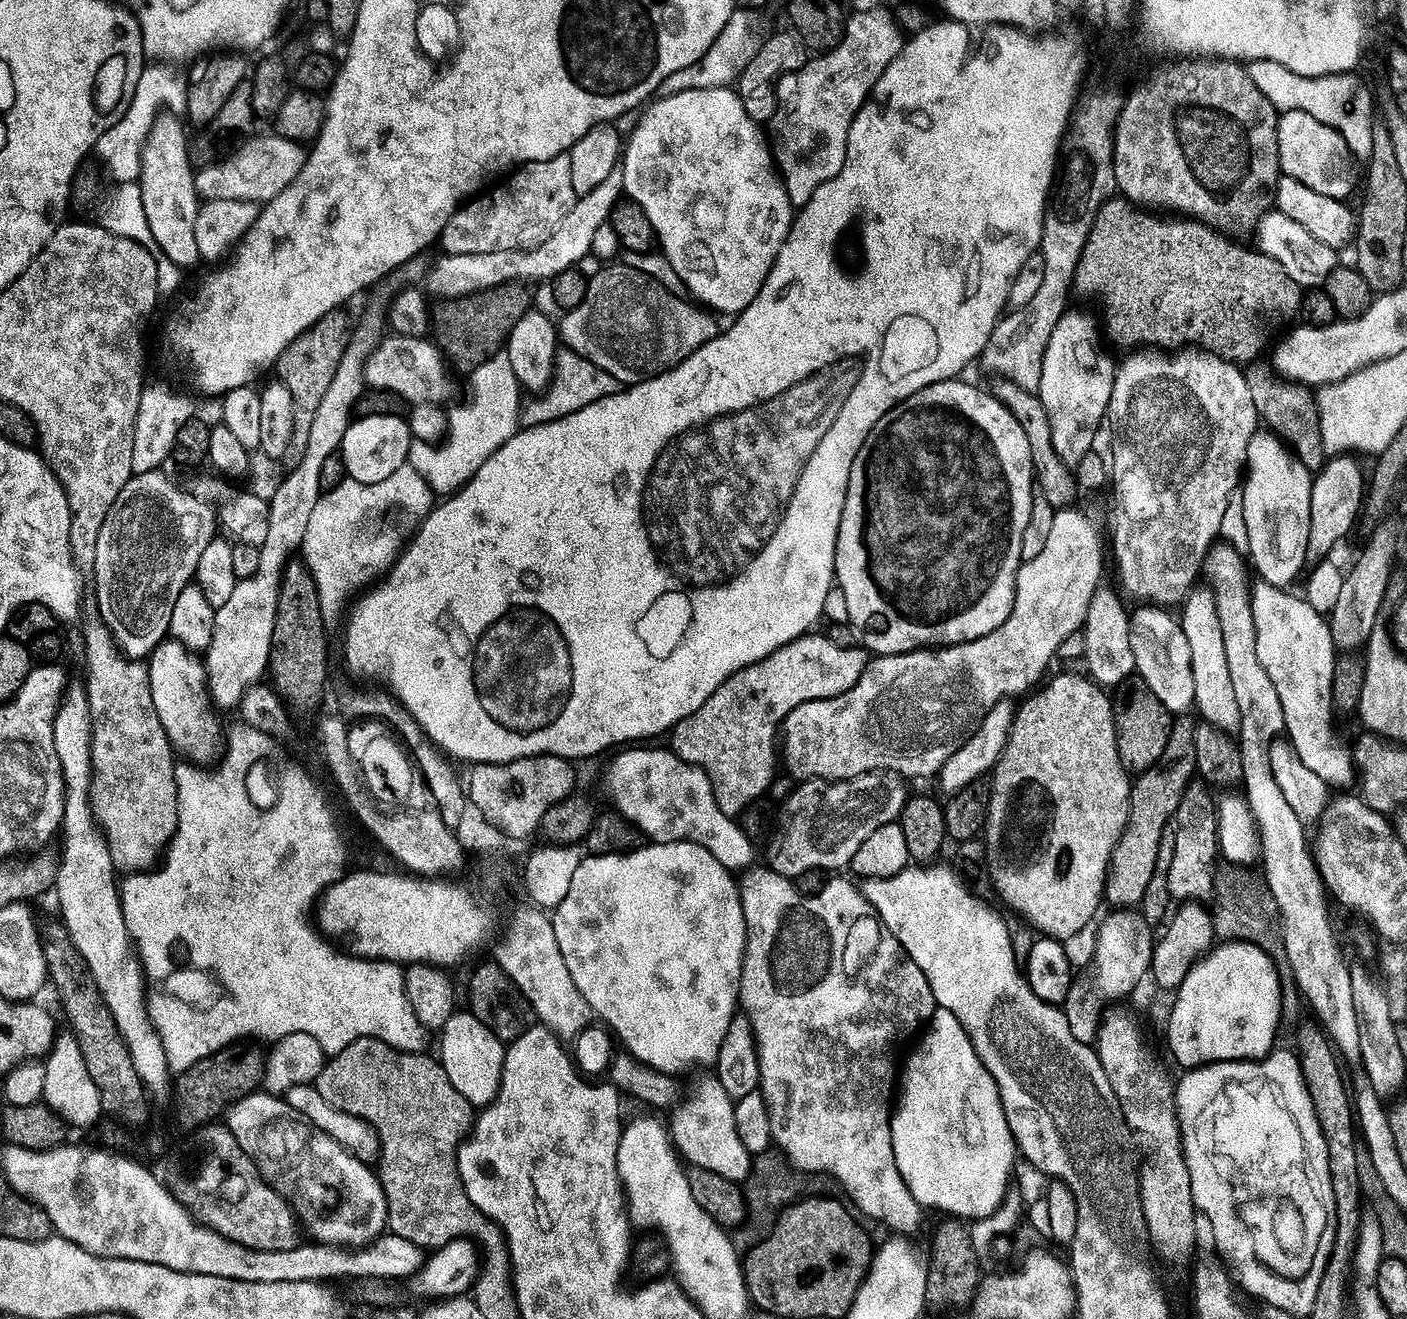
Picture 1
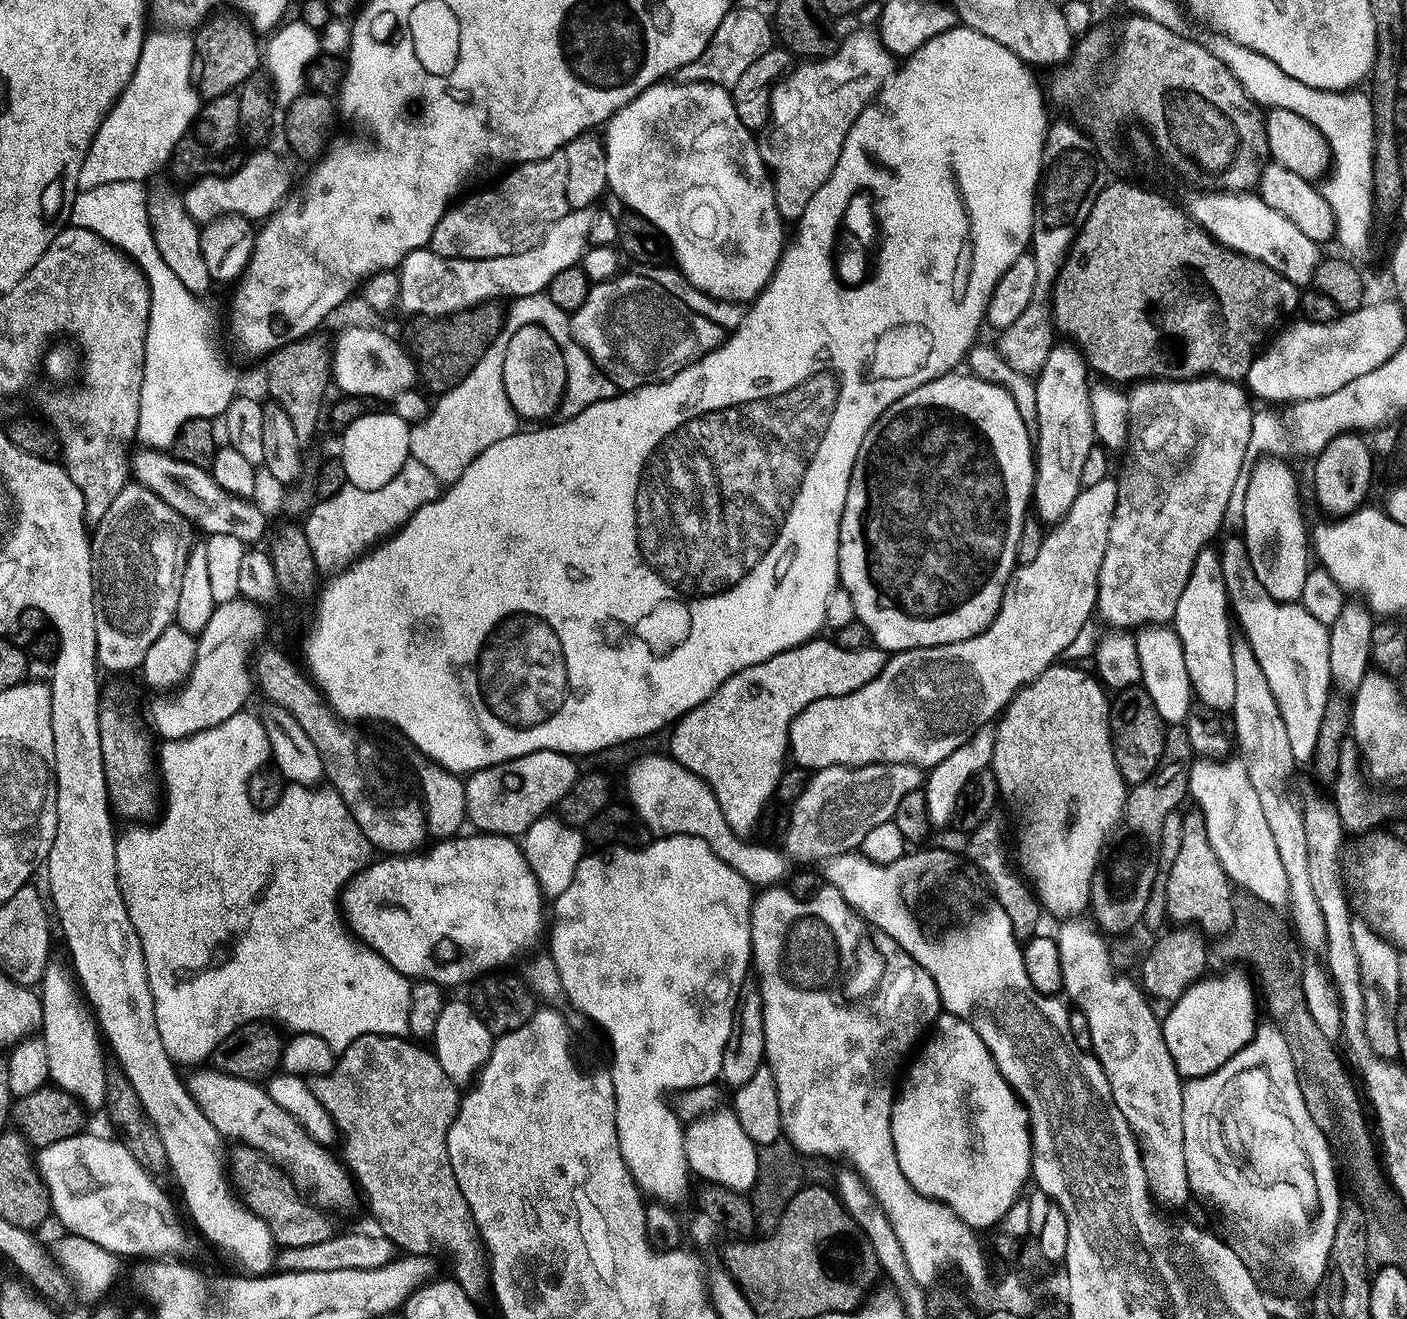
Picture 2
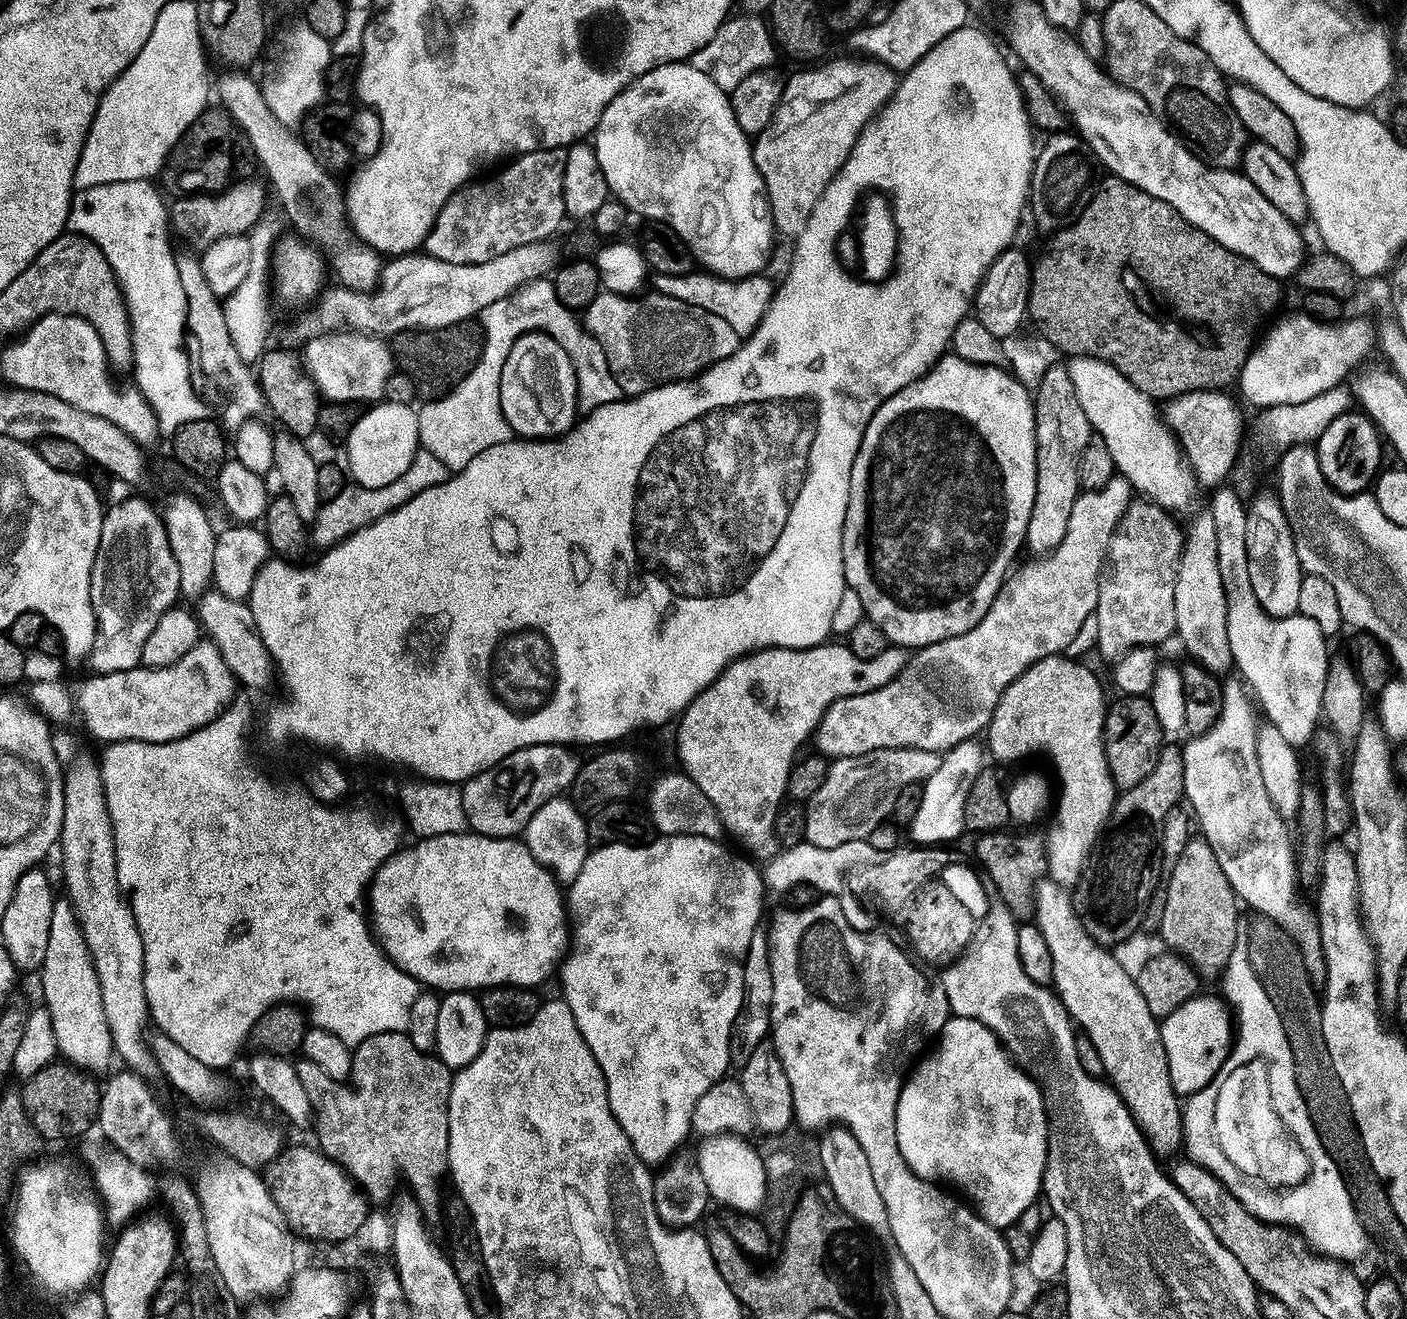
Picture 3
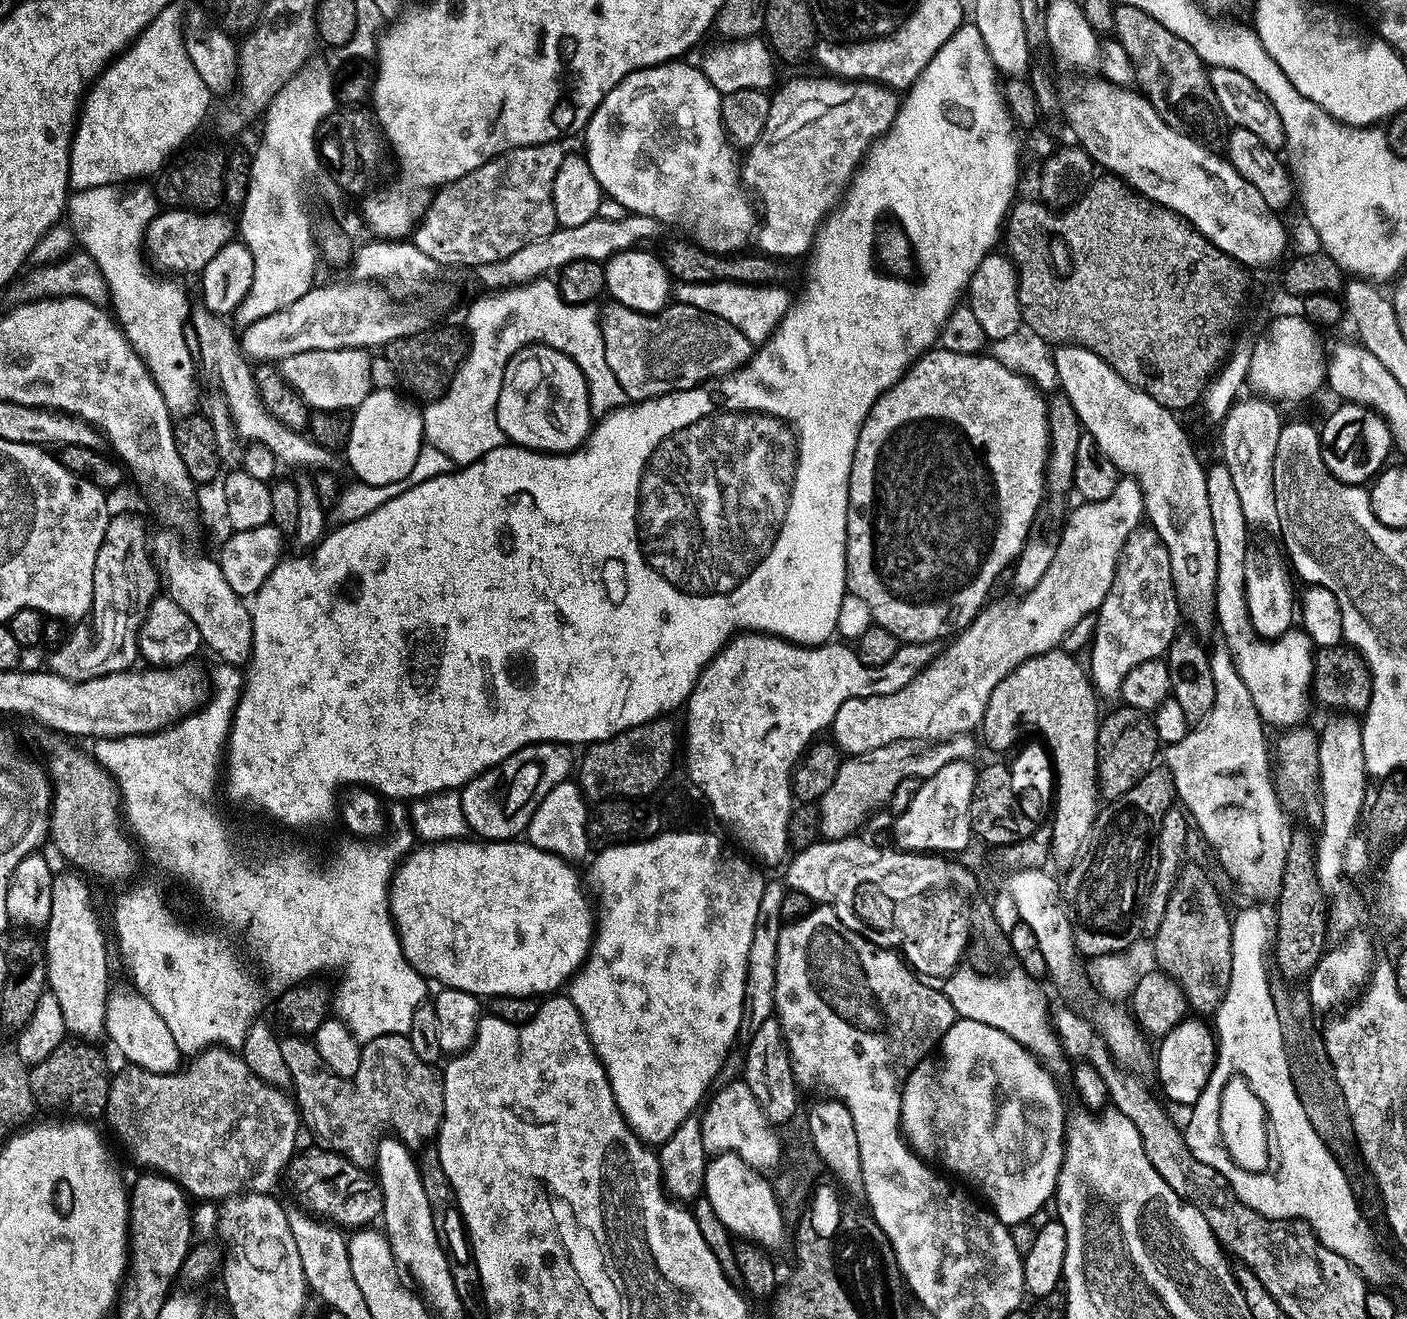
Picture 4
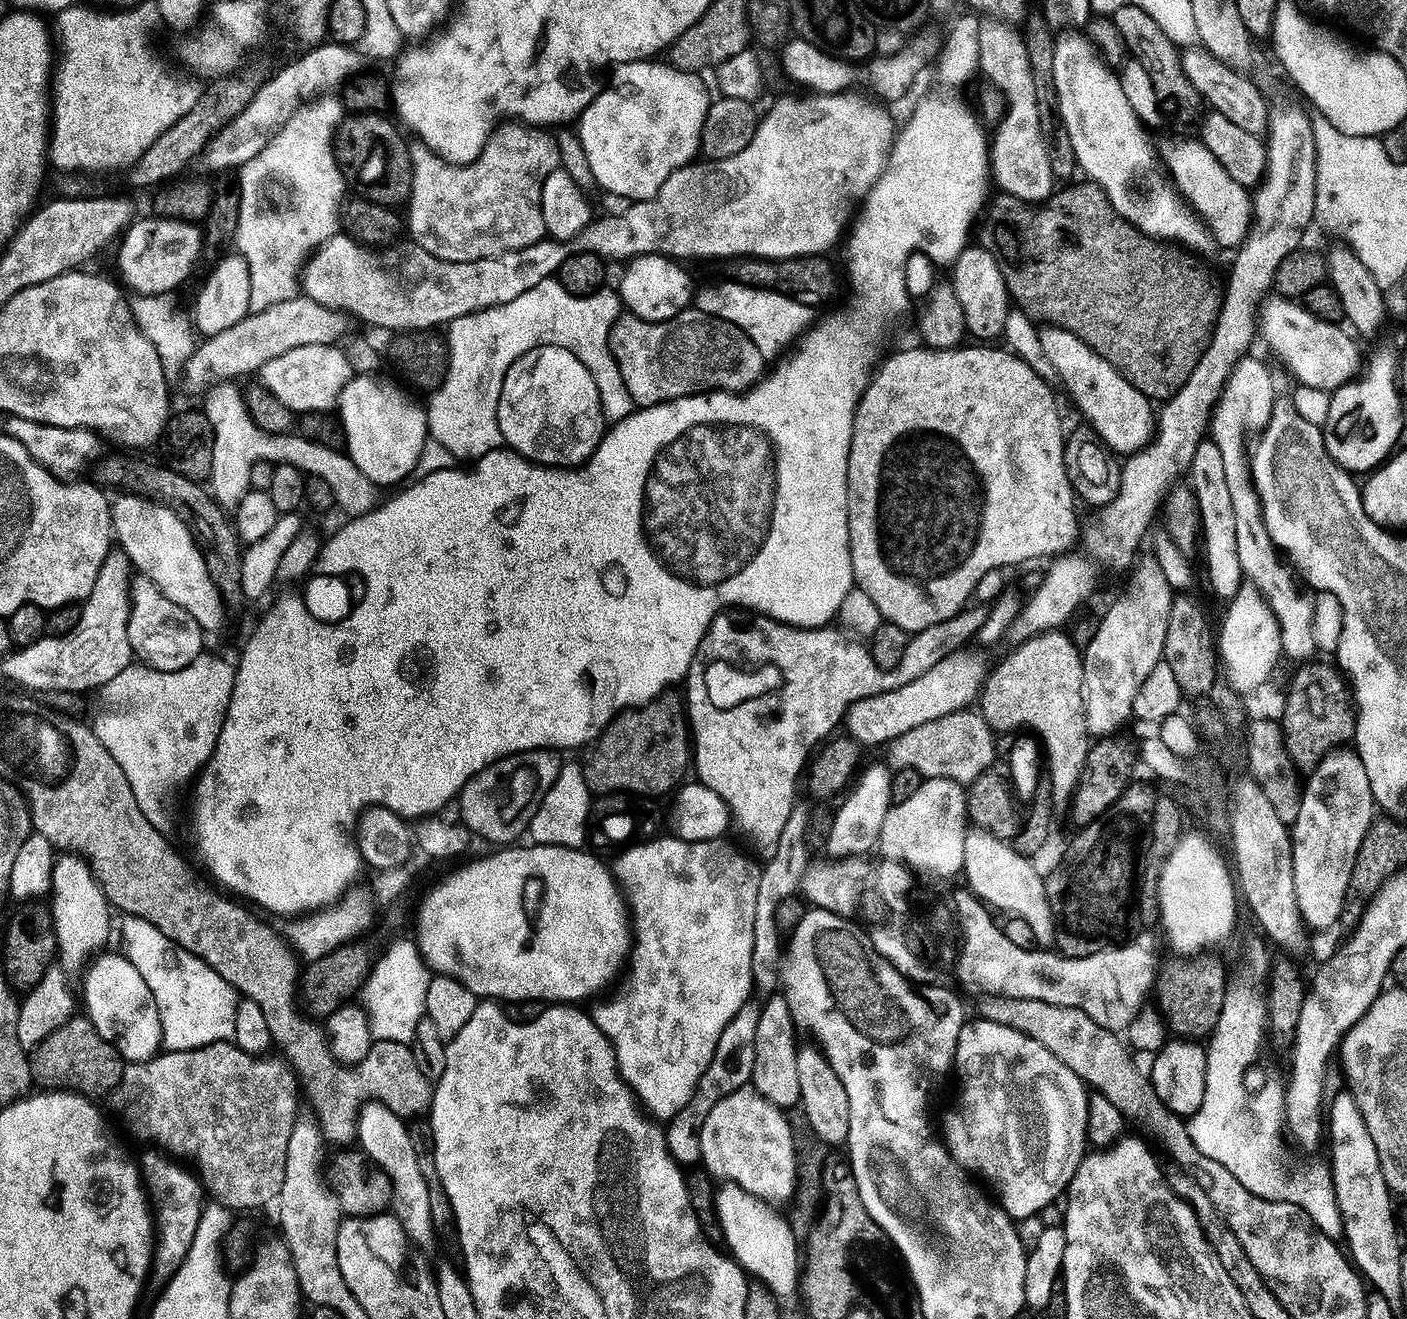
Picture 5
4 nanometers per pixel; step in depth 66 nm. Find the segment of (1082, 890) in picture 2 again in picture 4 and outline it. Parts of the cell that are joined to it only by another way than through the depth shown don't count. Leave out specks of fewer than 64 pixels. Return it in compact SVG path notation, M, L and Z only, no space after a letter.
M1053 650L1032 656L1013 672L1006 674L1006 678L1002 678L998 686L994 686L990 702L986 702L982 733L984 732L985 742L996 752L1006 751L1023 732L1032 732L1037 728L1044 735L1042 740L1051 755L1055 773L1054 815L1050 820L1052 850L1055 859L1072 860L1079 854L1084 839L1093 835L1094 825L1098 820L1096 807L1102 804L1096 779L1096 735L1100 729L1101 717L1096 716L1098 696L1085 665L1079 664L1070 653L1064 651Z

